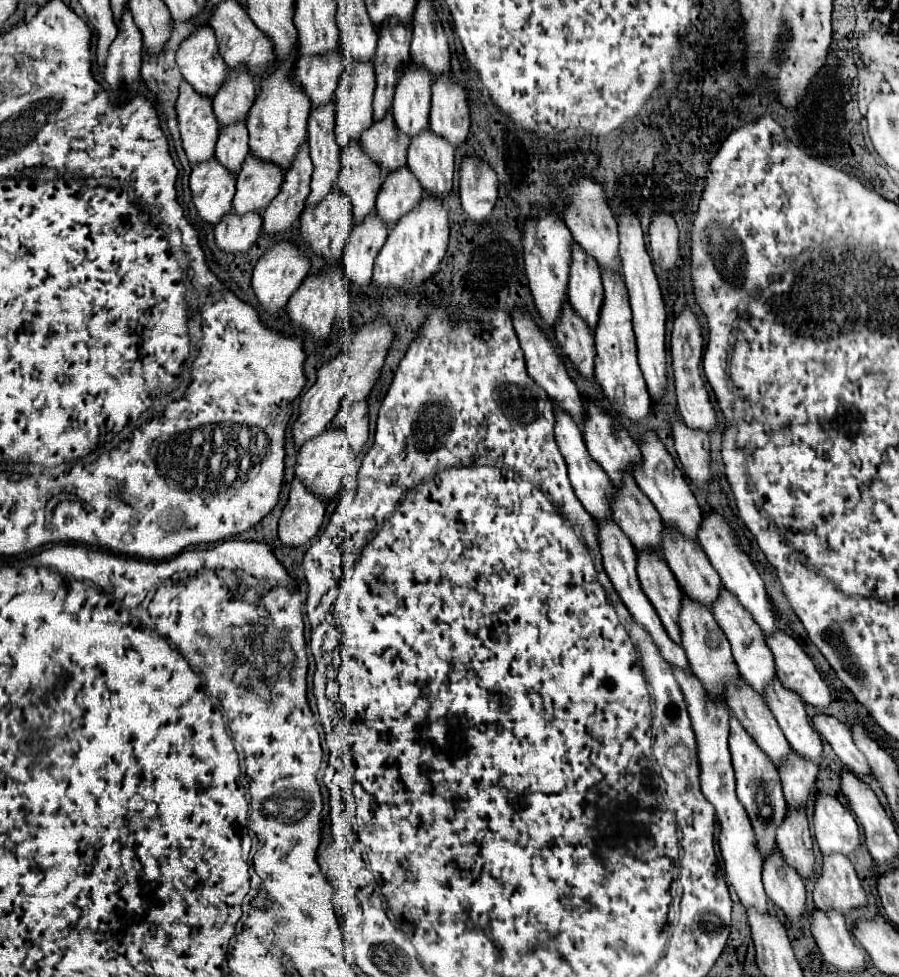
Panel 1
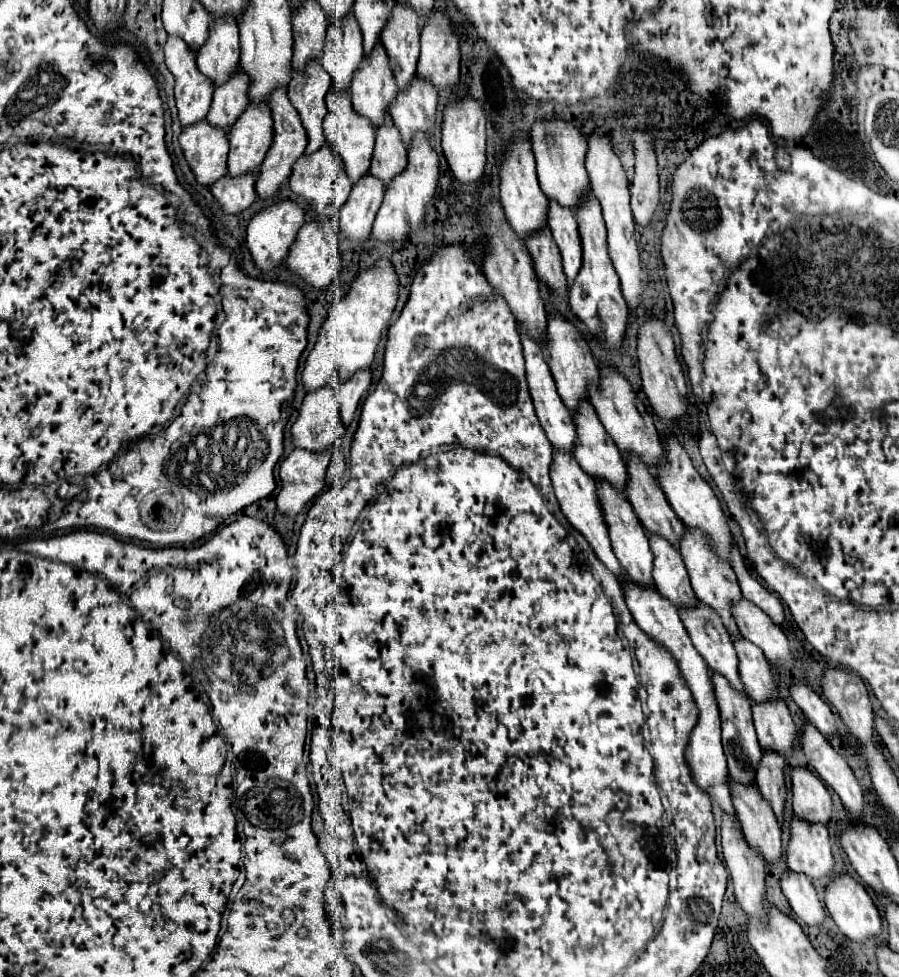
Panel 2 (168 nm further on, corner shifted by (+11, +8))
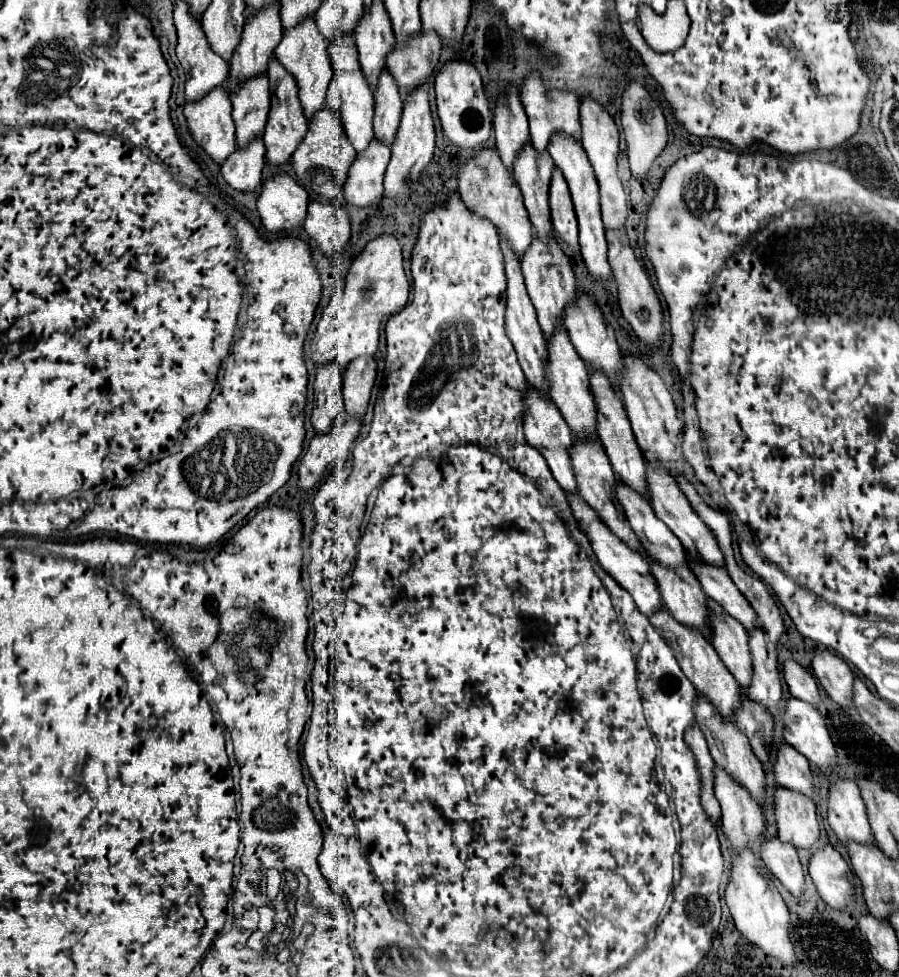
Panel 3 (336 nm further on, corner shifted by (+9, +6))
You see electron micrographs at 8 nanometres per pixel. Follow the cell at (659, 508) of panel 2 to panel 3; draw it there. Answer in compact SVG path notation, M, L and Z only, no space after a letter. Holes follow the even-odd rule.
M592 370L590 372L590 392L594 396L594 404L596 404L596 430L598 430L598 436L604 444L604 450L610 458L610 464L614 468L614 472L628 484L632 486L634 490L638 490L642 496L648 496L646 492L646 464L644 464L644 456L636 444L636 436L632 432L632 426L630 426L630 420L624 412L624 404L622 400L618 398L618 394L612 390L612 384L608 380L608 376L604 376L604 372L600 370Z

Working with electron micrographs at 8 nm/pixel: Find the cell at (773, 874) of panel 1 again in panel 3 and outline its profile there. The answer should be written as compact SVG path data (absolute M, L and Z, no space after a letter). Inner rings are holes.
M698 694L696 698L696 706L694 706L694 714L696 714L696 722L700 726L700 730L706 736L710 754L714 758L714 762L718 766L722 766L726 772L730 772L730 776L734 780L738 780L740 784L744 784L750 794L762 804L764 802L764 786L766 786L766 778L764 778L764 770L762 770L762 762L754 756L748 738L736 728L736 724L732 722L724 722L722 716L718 714L718 710L714 708L712 702L708 702L708 698L704 698L702 694Z

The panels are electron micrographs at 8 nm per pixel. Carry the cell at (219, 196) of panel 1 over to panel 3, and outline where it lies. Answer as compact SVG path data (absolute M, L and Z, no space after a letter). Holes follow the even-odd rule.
M224 86L212 88L204 98L186 102L184 104L184 116L188 120L190 132L194 140L210 154L212 160L222 164L226 156L230 156L232 150L236 150L236 134L234 134L234 120L232 120L232 104L230 96L224 92Z

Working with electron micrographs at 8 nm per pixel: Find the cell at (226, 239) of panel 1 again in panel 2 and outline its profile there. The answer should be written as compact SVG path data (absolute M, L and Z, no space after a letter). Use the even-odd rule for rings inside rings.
M224 176L210 192L224 214L240 214L256 200L254 182L256 178L238 178L238 182L234 182L230 176Z

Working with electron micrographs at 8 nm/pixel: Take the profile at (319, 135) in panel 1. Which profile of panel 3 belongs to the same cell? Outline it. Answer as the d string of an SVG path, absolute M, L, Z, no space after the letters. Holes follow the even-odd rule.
M304 18L294 28L288 28L284 32L282 42L274 48L274 56L296 78L298 88L300 88L300 102L302 102L306 118L314 116L314 112L318 112L324 106L326 90L332 80L332 64L330 64L330 56L328 56L328 44L326 44L324 36L320 36L316 22L312 18Z

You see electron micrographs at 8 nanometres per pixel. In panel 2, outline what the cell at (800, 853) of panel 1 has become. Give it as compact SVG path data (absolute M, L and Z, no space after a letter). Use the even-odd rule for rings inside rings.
M764 754L762 766L758 766L758 790L764 796L764 800L770 804L778 822L782 822L784 802L786 802L784 766L786 760L778 758L778 754Z

